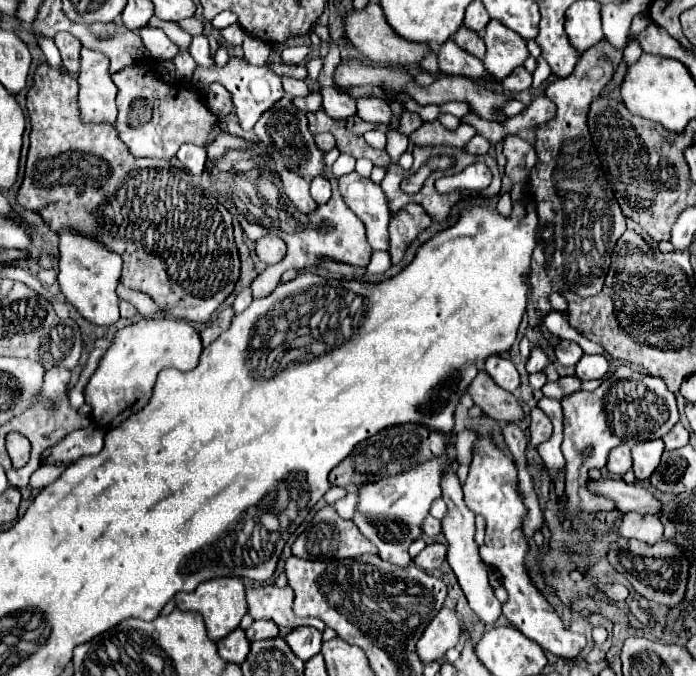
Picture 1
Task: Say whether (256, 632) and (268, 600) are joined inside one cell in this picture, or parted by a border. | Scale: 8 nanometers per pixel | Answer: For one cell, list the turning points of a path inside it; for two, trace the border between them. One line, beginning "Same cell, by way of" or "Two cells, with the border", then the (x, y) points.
Two cells, with the border (255, 620), (267, 619), (273, 621), (277, 626), (279, 626)

